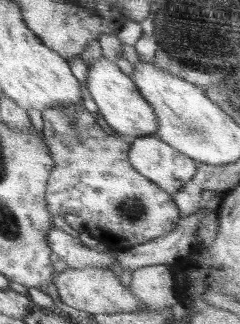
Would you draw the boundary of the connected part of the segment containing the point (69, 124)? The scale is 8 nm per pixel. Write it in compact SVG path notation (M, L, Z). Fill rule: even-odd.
M83 104L45 109L42 112L42 118L44 120L43 140L49 147L54 166L51 169L45 193L51 215L65 216L75 213L83 216L84 230L101 241L105 248L111 247L117 251L133 249L137 245L165 236L178 225L179 209L171 203L172 195L131 167L128 161L131 139L105 132Z

